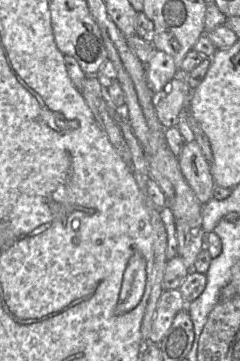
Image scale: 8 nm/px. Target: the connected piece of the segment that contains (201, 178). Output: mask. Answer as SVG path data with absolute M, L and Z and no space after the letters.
M195 140L185 143L177 158L185 180L200 203L206 204L213 198L215 182L211 174L211 164L204 157L200 146Z

